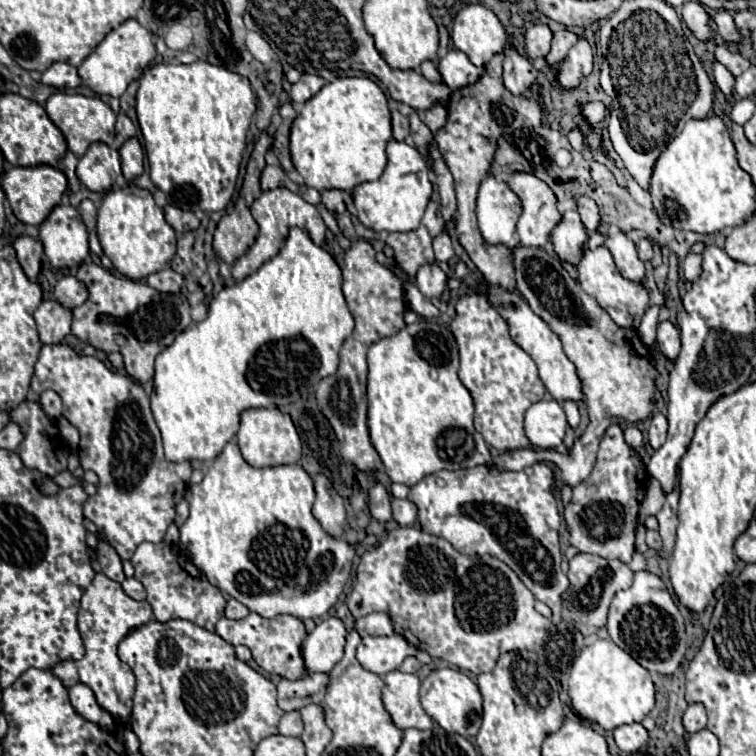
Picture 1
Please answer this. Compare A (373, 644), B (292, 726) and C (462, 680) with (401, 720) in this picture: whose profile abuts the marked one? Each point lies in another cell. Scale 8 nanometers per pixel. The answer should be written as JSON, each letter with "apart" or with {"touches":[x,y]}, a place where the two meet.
{"A":{"touches":[390,671]},"B":"apart","C":{"touches":[421,702]}}

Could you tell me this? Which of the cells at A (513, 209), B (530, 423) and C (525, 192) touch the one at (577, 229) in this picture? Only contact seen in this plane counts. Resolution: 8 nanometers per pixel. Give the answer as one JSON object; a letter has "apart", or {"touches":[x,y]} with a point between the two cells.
{"A":"apart","B":"apart","C":{"touches":[555,227]}}

